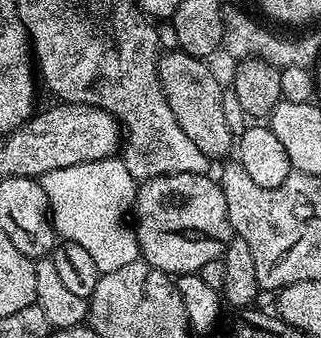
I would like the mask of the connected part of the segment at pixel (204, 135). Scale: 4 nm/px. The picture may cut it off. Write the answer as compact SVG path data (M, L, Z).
M180 49L166 50L157 61L157 76L161 82L163 93L167 97L167 105L171 105L171 113L175 113L175 121L191 137L191 142L199 148L211 161L224 160L225 154L235 147L235 136L223 118L223 84L208 66L206 60L197 59Z

